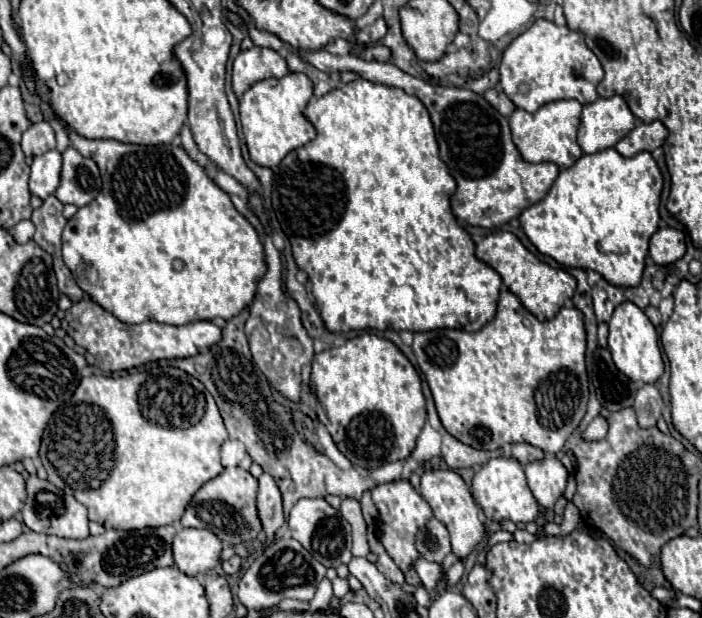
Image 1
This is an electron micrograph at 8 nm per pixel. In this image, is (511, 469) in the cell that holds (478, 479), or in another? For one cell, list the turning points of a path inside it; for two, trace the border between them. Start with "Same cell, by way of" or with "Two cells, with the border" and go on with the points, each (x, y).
Same cell, by way of (493, 465)

